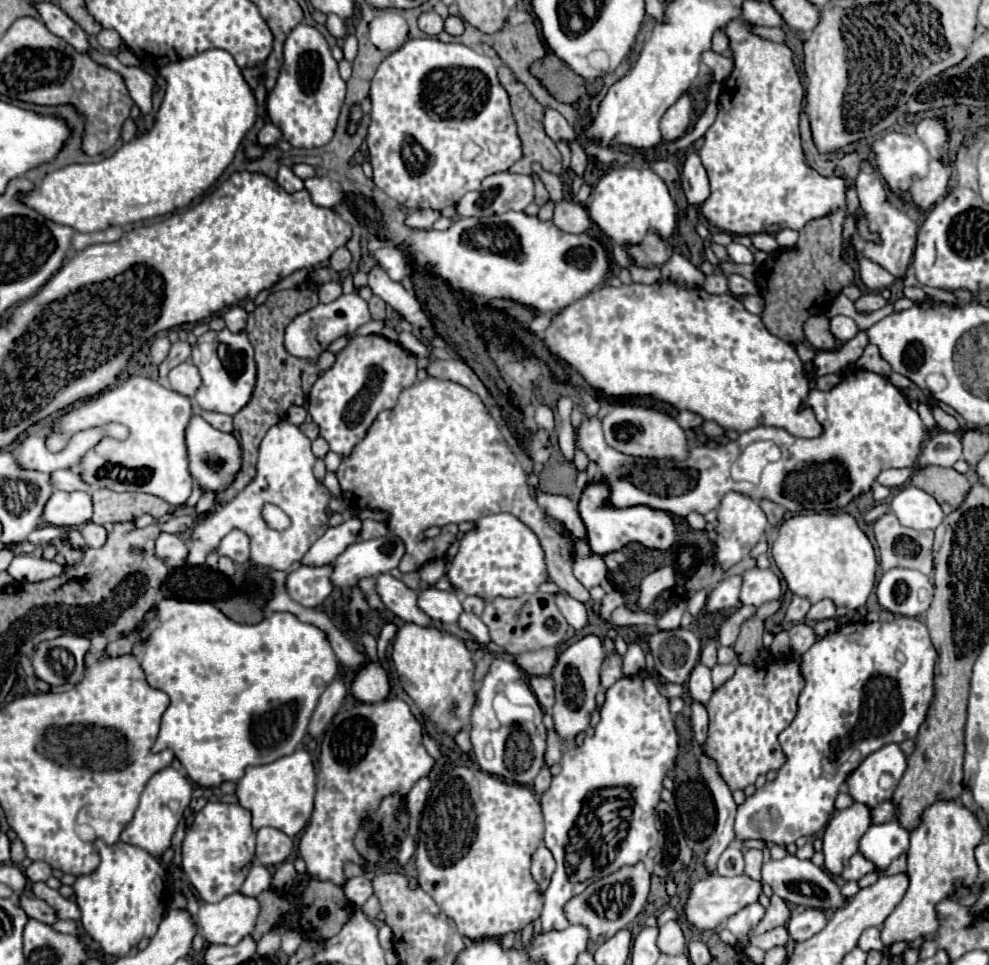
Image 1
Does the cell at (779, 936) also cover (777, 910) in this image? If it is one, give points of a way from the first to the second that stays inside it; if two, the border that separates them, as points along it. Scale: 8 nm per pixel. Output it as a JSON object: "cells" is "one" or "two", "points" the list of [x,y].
{"cells":"two","points":[[753,932],[753,934],[761,935],[762,933],[766,933],[766,931],[770,931],[770,929],[775,929],[786,925]]}

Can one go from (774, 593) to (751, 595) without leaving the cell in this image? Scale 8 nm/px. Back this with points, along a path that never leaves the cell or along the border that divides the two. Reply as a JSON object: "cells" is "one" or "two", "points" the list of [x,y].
{"cells":"one","points":[[762,591]]}

